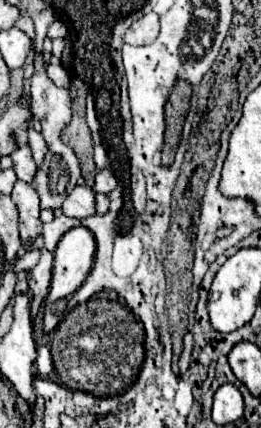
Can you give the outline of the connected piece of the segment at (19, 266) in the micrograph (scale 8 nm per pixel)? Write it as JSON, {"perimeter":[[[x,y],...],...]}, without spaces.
{"perimeter":[[[30,249],[28,253],[24,253],[20,257],[20,261],[16,263],[16,271],[22,271],[22,269],[32,269],[40,259],[40,249]]]}

